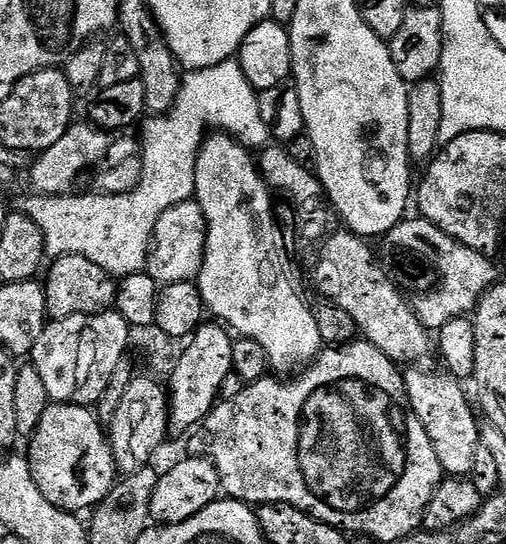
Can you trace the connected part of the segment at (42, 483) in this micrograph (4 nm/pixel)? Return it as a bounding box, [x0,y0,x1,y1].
[29,405,117,515]

